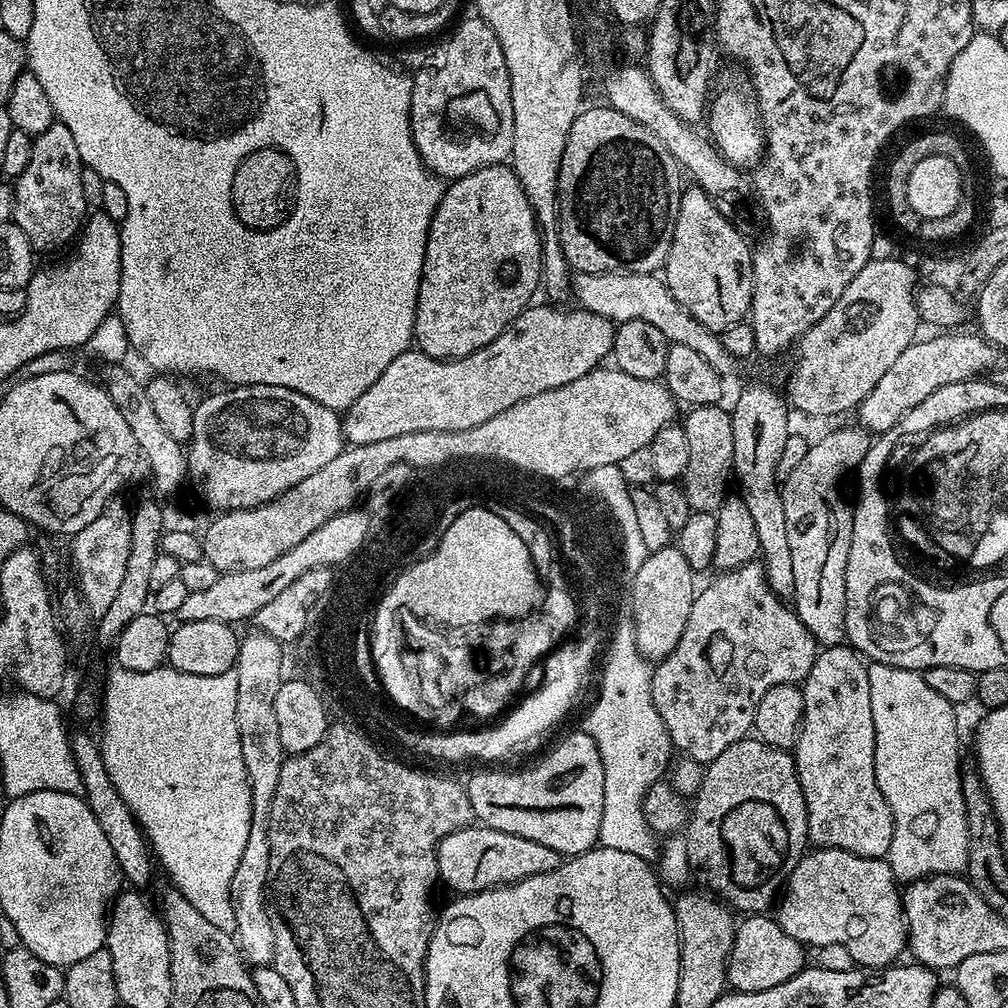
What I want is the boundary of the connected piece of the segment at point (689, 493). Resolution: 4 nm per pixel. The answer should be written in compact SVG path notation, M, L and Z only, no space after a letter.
M720 404L692 406L687 409L688 417L682 420L686 430L686 447L690 449L690 462L682 477L682 487L686 502L690 502L694 512L715 514L722 506L724 497L730 492L732 459L734 458L734 426L732 414Z

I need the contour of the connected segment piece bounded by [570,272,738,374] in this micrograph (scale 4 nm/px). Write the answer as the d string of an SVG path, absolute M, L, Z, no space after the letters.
M576 272L570 280L570 296L577 300L579 307L585 312L593 312L602 318L611 320L619 326L637 320L650 322L650 326L658 326L669 344L690 346L690 350L698 350L714 370L728 374L737 357L726 350L723 339L712 332L702 322L698 322L670 294L667 284L659 275L651 272Z

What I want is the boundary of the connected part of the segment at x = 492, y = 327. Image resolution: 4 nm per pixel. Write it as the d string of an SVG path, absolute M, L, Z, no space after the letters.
M507 163L491 164L451 181L445 187L444 196L440 199L440 205L436 208L432 225L428 228L424 269L422 270L420 289L418 290L418 302L416 303L416 321L412 331L415 347L435 360L451 360L469 356L478 350L482 350L482 346L492 344L494 338L498 338L498 334L502 334L509 328L514 322L514 318L518 318L518 314L533 303L532 295L535 294L536 287L539 289L542 284L540 259L543 253L542 233L540 225L536 222L534 210L530 206L530 198L526 198L526 190L522 186L522 182L518 182L516 173L512 171Z

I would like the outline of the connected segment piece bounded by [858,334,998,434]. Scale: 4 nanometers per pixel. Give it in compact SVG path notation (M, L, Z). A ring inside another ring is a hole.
M932 334L929 340L917 339L902 355L894 361L894 366L878 378L878 386L870 390L870 394L860 404L858 415L859 423L869 433L879 434L890 430L910 406L918 406L922 398L934 394L938 386L950 386L950 382L962 382L988 374L997 367L996 345L985 340L979 334L973 336L952 336L956 334Z

